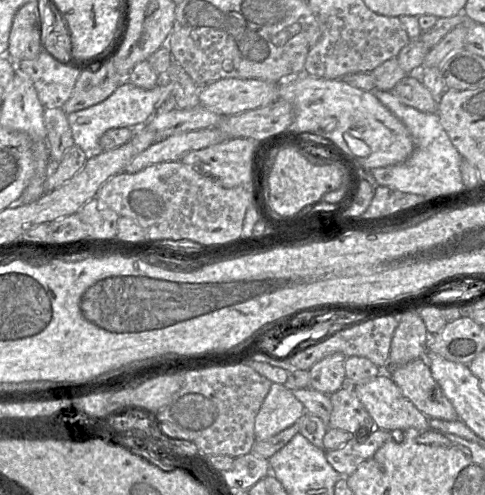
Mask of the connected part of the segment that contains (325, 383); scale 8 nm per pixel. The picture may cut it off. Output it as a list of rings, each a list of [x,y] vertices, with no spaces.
[[[342,353],[331,354],[310,369],[309,387],[313,390],[331,395],[347,384],[345,361],[346,356]]]

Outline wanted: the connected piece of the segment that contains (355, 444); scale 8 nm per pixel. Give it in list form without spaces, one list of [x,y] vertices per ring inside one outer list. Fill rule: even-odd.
[[[380,428],[351,434],[343,446],[326,451],[326,459],[341,476],[348,477],[392,437],[391,432]]]

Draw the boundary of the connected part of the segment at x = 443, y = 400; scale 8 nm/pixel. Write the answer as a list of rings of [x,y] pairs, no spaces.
[[[426,357],[392,369],[389,375],[403,395],[428,418],[459,419],[454,406],[433,378]]]

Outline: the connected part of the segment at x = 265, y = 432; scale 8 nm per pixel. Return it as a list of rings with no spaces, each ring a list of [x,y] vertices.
[[[272,383],[254,423],[256,441],[265,441],[295,424],[305,413],[304,405],[285,384]]]

